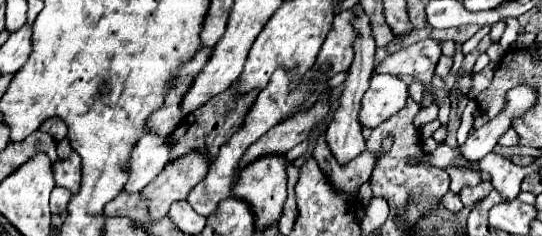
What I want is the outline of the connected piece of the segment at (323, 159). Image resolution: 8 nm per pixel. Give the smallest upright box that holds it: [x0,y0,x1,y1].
[312,133,376,197]

